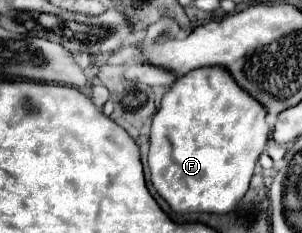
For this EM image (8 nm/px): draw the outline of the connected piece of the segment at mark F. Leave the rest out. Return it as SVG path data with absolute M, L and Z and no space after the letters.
M220 67L190 71L188 75L176 79L176 83L168 89L152 119L148 153L152 185L174 213L230 213L248 191L256 159L260 157L270 131L264 107L260 107L260 103L256 103L250 95L244 95L244 91L228 79L228 71L220 71Z

